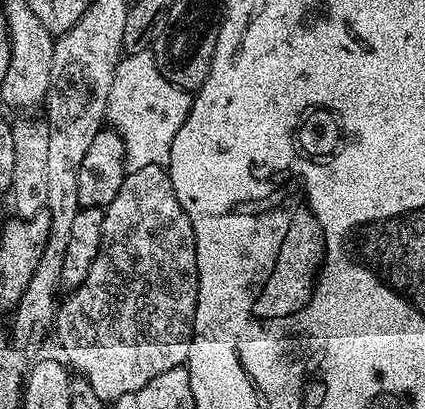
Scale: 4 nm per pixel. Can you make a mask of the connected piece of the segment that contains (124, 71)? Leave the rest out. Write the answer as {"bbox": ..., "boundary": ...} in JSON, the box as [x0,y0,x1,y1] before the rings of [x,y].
{"bbox":[107,51,194,170],"boundary":[[[151,51],[127,53],[114,70],[114,82],[110,82],[107,123],[124,143],[124,162],[131,170],[142,166],[164,166],[170,158],[170,146],[174,146],[174,134],[182,130],[190,114],[194,96],[184,88],[174,86],[158,70],[155,55]]]}

